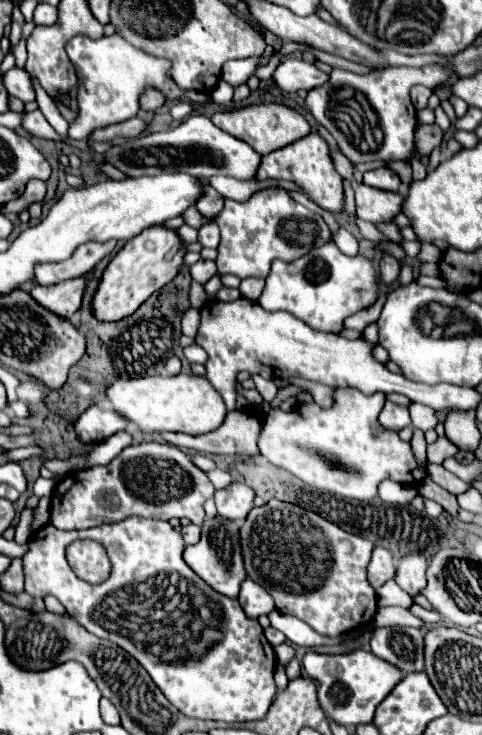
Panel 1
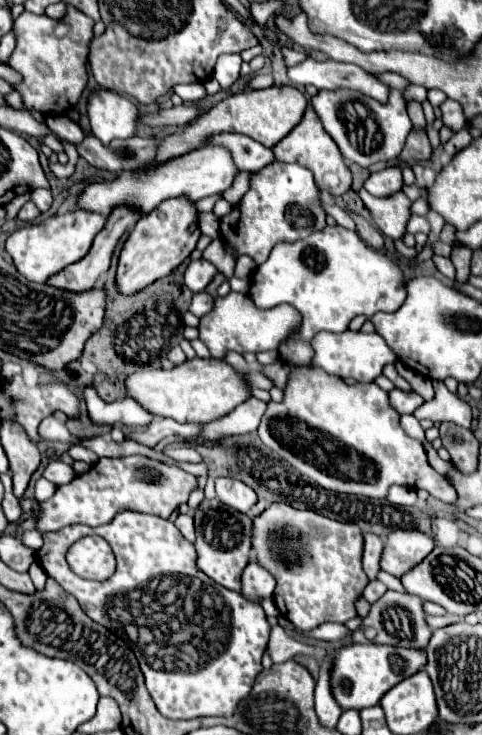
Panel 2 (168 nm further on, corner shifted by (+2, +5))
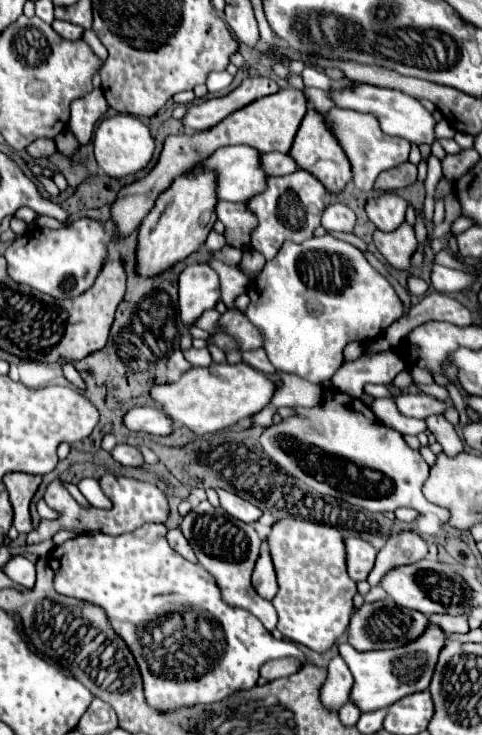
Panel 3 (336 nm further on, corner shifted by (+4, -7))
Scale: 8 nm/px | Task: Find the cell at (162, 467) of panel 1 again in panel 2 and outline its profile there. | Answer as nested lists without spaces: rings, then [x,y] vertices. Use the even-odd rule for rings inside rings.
[[[146,456],[100,458],[88,472],[78,474],[72,482],[64,486],[58,486],[56,494],[50,500],[42,502],[38,530],[56,532],[68,524],[102,526],[122,510],[138,510],[160,518],[170,518],[170,514],[180,504],[188,502],[190,492],[194,492],[196,488],[198,478],[184,472],[180,466],[170,466]]]

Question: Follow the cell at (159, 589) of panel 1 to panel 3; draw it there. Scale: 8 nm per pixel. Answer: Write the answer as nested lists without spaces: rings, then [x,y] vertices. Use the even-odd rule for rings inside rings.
[[[144,524],[140,526],[138,530],[134,532],[128,532],[128,534],[120,534],[120,536],[108,536],[108,534],[80,534],[78,538],[74,540],[68,540],[64,542],[62,546],[58,546],[52,554],[50,554],[50,566],[52,570],[56,572],[54,576],[54,588],[56,592],[64,594],[64,596],[74,596],[74,598],[80,598],[80,600],[86,600],[86,602],[92,602],[92,604],[98,604],[106,610],[108,614],[108,620],[112,624],[112,628],[126,640],[128,648],[132,650],[136,662],[138,662],[138,668],[142,672],[142,678],[144,678],[144,694],[146,694],[146,700],[150,706],[162,710],[162,712],[168,712],[168,710],[176,710],[180,706],[196,706],[196,704],[210,704],[210,702],[218,702],[222,698],[228,698],[230,694],[234,694],[236,690],[244,690],[244,688],[252,688],[256,686],[256,680],[258,680],[258,670],[260,666],[266,662],[266,660],[272,660],[272,658],[296,658],[302,666],[308,664],[306,656],[302,654],[302,650],[292,644],[292,642],[284,642],[284,640],[276,640],[262,624],[260,620],[256,620],[256,616],[252,616],[250,612],[246,610],[240,610],[240,608],[232,608],[228,606],[222,596],[220,596],[220,588],[216,584],[216,580],[212,580],[212,574],[208,574],[200,564],[192,564],[188,560],[184,560],[176,550],[170,548],[170,544],[166,542],[166,526],[164,524]]]

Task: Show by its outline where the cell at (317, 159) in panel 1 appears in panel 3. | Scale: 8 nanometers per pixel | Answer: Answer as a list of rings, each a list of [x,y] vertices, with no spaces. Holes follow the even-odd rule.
[[[312,108],[306,112],[306,116],[304,116],[304,120],[300,124],[300,130],[298,130],[296,140],[292,144],[292,150],[290,150],[290,156],[298,162],[300,168],[314,174],[330,192],[342,190],[352,180],[350,160],[344,154],[344,150],[340,148],[336,136],[332,136],[332,130],[330,130],[330,126],[326,122],[326,116],[312,110]]]

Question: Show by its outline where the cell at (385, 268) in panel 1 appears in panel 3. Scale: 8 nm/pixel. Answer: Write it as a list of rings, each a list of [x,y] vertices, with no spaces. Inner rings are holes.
[[[330,204],[324,208],[324,214],[322,214],[322,226],[328,230],[328,232],[352,232],[354,228],[354,222],[356,222],[356,216],[354,212],[344,206],[344,204]]]

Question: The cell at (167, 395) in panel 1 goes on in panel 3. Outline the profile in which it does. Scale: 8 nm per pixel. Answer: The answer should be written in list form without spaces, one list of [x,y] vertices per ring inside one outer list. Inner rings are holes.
[[[214,364],[208,368],[190,368],[182,374],[180,382],[162,384],[152,388],[152,398],[162,406],[164,414],[174,420],[176,426],[186,426],[194,434],[210,434],[234,426],[244,418],[252,418],[264,406],[270,404],[278,386],[252,366],[238,364]]]

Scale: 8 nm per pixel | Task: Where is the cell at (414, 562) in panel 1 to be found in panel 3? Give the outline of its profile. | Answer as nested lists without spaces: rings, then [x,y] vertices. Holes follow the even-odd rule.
[[[402,530],[394,536],[390,536],[386,546],[378,552],[376,566],[368,574],[368,584],[378,586],[384,572],[388,572],[396,566],[402,566],[402,564],[414,564],[414,562],[422,560],[426,554],[428,554],[428,546],[416,532]]]

